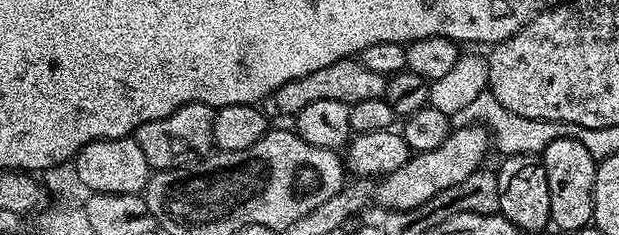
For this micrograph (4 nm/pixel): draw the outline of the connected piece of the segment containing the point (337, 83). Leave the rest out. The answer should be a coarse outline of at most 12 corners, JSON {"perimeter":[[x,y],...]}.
{"perimeter":[[358,58],[285,82],[265,111],[294,118],[313,102],[384,98],[388,77]]}

